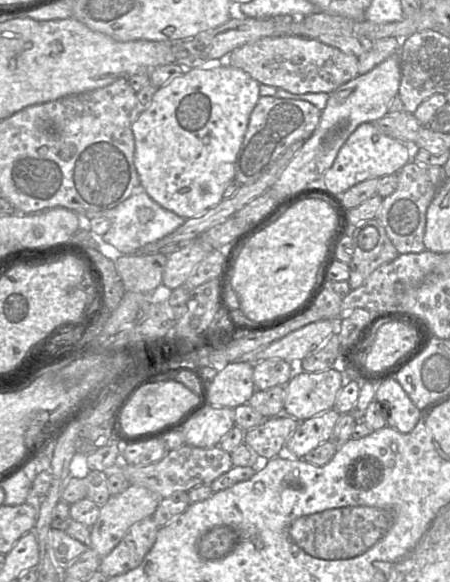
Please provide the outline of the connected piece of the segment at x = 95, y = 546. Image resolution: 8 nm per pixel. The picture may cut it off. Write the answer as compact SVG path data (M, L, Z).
M130 485L122 493L111 496L100 508L99 517L91 527L91 548L101 559L104 558L119 544L133 524L153 516L160 499L150 490L137 485Z

